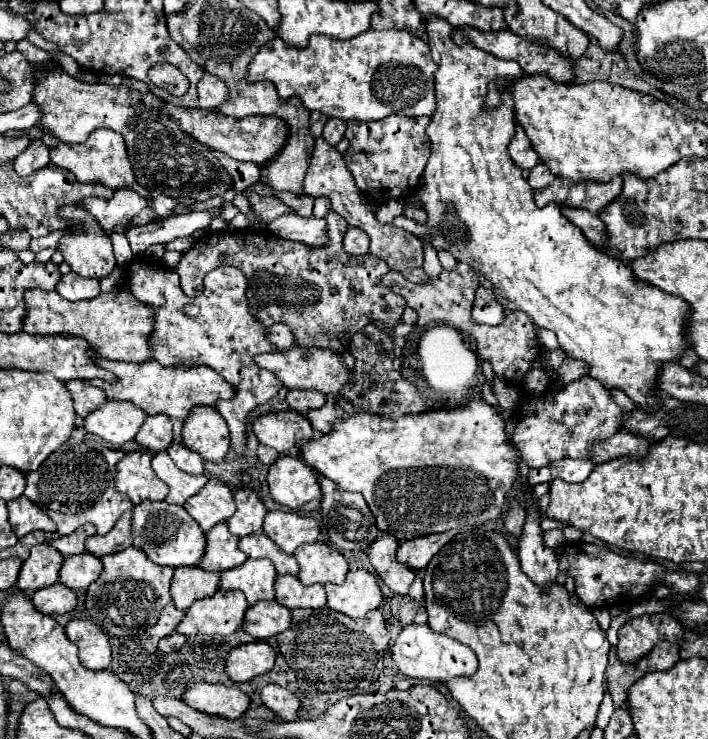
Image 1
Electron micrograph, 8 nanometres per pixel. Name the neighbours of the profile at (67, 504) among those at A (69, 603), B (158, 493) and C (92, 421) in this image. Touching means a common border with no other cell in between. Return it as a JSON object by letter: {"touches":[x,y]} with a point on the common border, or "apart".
{"A":"apart","B":{"touches":[116,487]},"C":{"touches":[103,439]}}

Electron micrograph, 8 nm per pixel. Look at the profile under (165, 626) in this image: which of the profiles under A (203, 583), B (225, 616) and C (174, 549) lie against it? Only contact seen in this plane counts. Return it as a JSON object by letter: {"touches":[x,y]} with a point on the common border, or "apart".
{"A":{"touches":[176,606]},"B":{"touches":[181,620]},"C":"apart"}

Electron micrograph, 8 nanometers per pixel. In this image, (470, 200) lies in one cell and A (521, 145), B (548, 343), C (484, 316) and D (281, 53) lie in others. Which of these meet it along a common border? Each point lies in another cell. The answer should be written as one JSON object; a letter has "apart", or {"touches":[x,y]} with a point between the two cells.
{"A":{"touches":[508,151]},"B":{"touches":[554,334]},"C":{"touches":[494,295]},"D":{"touches":[433,76]}}

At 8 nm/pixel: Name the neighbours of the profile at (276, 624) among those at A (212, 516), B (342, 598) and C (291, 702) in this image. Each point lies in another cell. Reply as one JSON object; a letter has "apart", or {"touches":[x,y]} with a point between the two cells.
{"A":"apart","B":"apart","C":"apart"}

